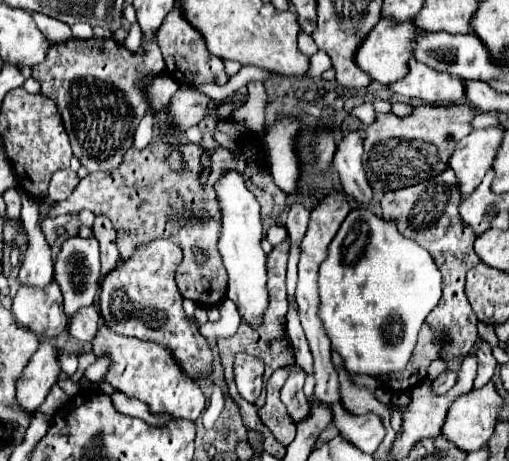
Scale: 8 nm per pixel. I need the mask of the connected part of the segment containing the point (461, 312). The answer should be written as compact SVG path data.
M450 166L442 174L426 182L402 190L386 192L380 202L382 218L398 220L400 234L424 246L434 258L438 270L442 272L442 298L438 306L428 314L426 322L434 328L434 332L450 338L450 344L442 350L442 358L446 360L456 356L466 356L478 338L476 318L464 294L464 278L466 272L476 264L480 264L482 260L474 252L474 240L476 240L474 230L470 230L470 226L466 226L466 222L462 222L458 214L460 202L462 202L462 194L458 190L456 174L454 170L450 170Z

